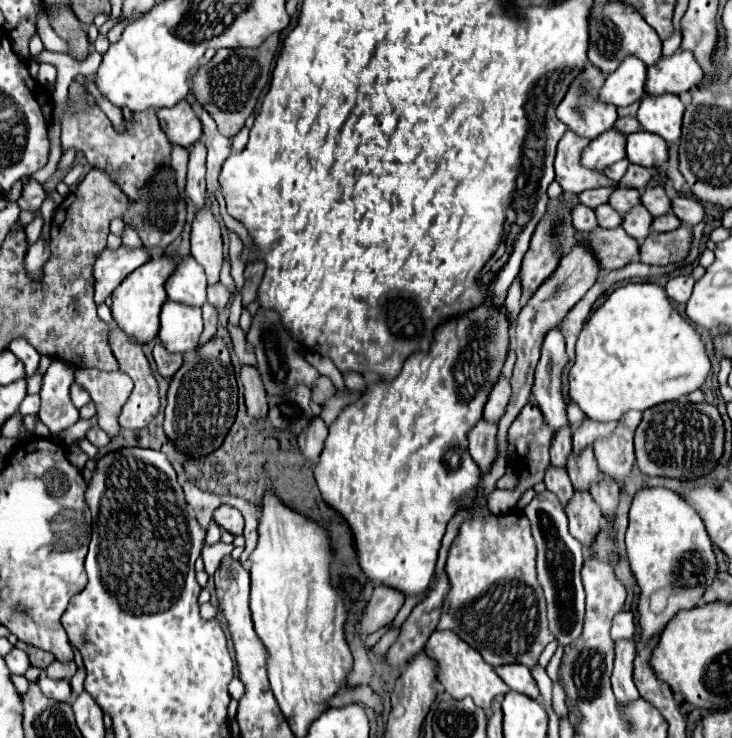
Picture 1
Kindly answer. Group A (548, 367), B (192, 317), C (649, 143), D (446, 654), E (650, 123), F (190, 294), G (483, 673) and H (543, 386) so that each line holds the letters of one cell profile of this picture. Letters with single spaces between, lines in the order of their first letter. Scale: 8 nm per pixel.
A H
B
C
D G
E
F

